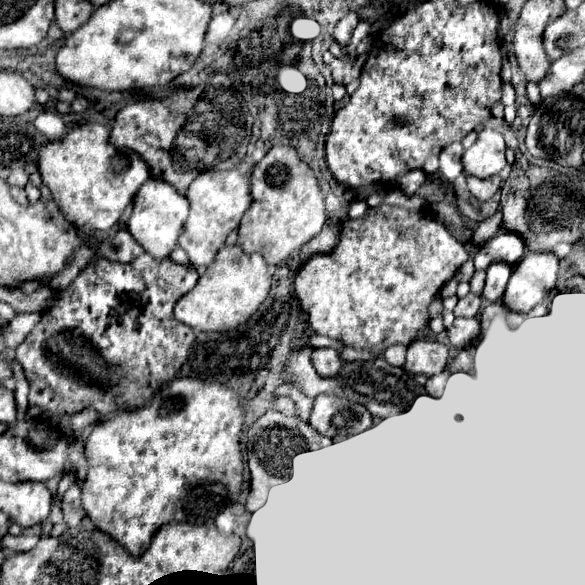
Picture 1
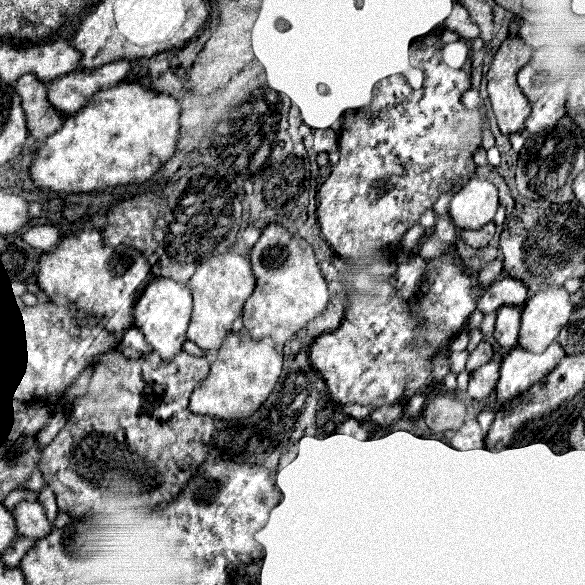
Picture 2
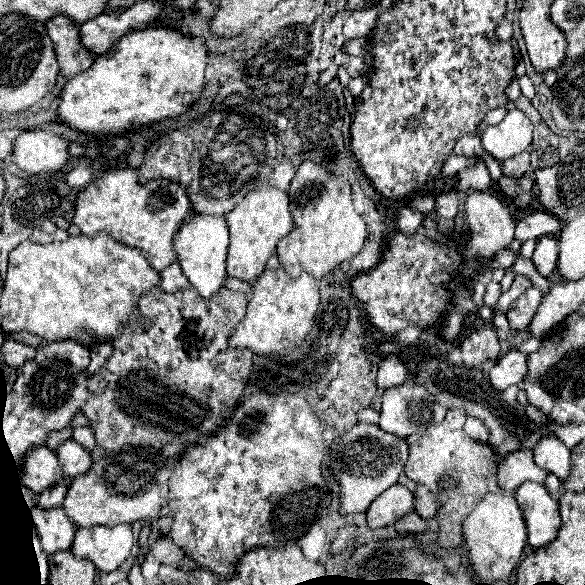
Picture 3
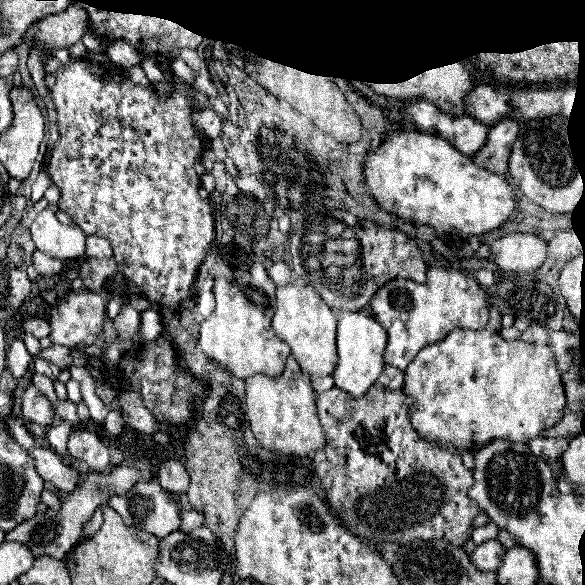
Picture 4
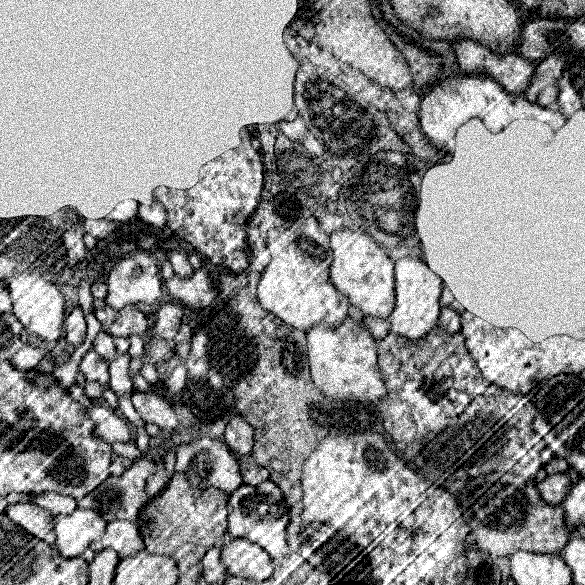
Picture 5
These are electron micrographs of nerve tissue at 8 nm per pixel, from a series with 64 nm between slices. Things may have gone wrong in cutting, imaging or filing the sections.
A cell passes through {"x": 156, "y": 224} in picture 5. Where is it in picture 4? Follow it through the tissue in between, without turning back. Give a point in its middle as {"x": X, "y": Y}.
{"x": 97, "y": 248}

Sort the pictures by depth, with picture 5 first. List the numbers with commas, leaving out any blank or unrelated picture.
5, 4, 3, 2, 1

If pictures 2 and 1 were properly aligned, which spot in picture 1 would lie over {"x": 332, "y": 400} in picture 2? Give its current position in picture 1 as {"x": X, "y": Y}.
{"x": 316, "y": 329}

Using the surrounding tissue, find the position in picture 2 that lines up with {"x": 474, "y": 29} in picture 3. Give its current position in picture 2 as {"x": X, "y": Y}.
{"x": 441, "y": 97}

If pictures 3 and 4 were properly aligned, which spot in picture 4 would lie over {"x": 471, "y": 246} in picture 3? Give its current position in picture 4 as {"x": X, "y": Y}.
{"x": 94, "y": 346}

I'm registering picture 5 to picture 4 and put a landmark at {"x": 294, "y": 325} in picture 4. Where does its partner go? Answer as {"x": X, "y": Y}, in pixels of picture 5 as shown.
{"x": 351, "y": 270}

